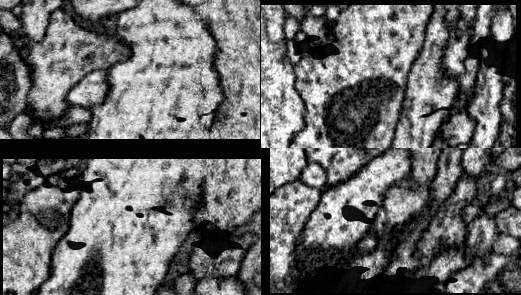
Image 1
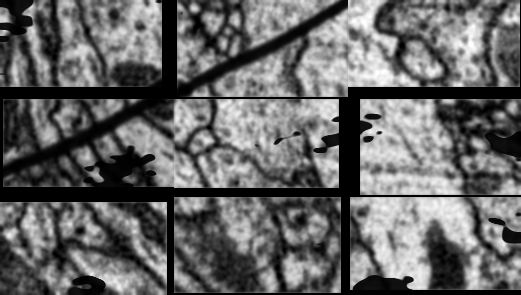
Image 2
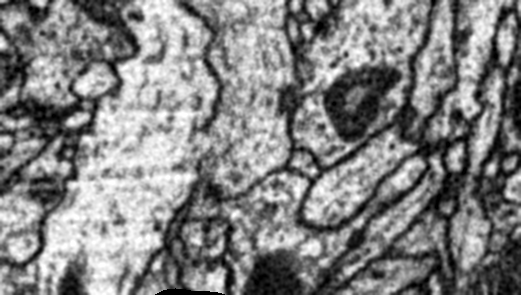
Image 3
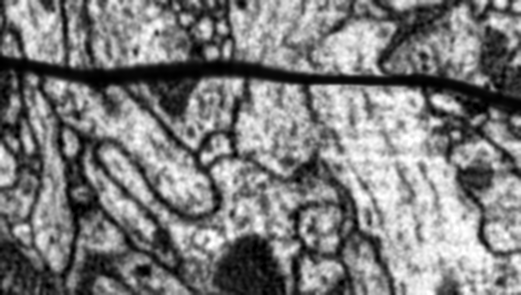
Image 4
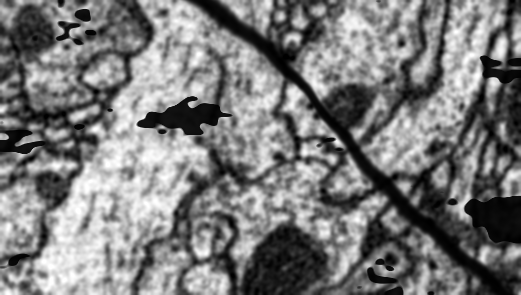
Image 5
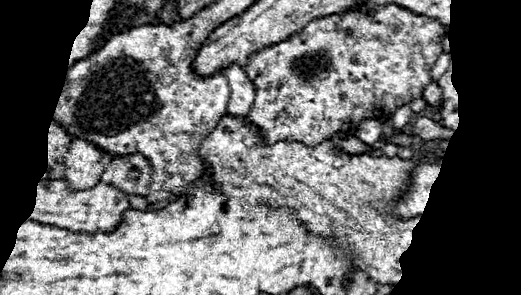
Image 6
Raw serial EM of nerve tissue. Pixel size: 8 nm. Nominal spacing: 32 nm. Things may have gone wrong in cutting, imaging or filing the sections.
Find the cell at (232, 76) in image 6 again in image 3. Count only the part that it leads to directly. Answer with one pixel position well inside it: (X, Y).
(302, 162)

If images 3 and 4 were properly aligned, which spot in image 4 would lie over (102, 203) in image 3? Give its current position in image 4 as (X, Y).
(420, 188)

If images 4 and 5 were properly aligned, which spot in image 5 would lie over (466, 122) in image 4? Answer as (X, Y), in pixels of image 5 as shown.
(62, 133)

